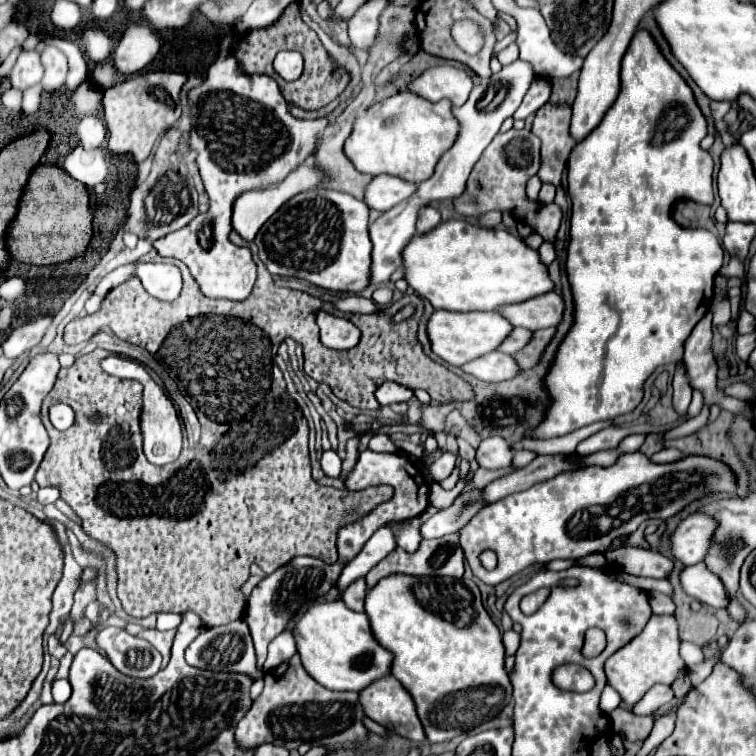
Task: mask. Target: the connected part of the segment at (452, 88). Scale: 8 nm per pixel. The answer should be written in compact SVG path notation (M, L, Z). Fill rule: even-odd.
M438 65L426 69L416 81L410 83L410 91L422 95L428 101L450 99L456 107L462 105L474 87L472 73L454 65Z

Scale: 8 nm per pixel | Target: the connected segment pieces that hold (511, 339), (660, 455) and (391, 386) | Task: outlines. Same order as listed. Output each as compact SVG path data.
M514 329L512 335L508 335L506 343L500 345L500 351L508 353L508 355L514 355L520 349L524 349L530 343L530 339L532 339L532 331L528 331L528 329Z
M664 447L650 457L650 461L666 461L666 463L672 463L674 459L682 459L682 451L672 449L672 447Z
M384 381L378 389L376 389L376 399L382 405L392 405L392 403L406 403L414 397L412 391L408 391L406 387L400 387L394 381Z

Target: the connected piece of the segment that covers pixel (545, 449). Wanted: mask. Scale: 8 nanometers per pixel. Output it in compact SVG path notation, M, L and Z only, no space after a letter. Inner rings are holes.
M611 420L601 421L593 423L591 425L582 427L572 433L561 437L555 437L550 439L525 439L520 443L512 444L512 449L514 452L526 449L530 451L536 451L538 455L556 454L556 453L566 453L570 454L576 451L576 447L580 441L590 437L594 433L612 426L613 422Z

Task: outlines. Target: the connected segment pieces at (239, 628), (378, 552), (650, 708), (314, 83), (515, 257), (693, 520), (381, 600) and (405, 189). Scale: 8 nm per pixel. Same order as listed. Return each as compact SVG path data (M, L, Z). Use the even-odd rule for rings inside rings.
M236 619L220 627L206 627L202 635L188 647L188 663L194 667L206 667L212 671L240 671L252 677L260 675L256 669L256 655L254 655L250 629L244 619Z
M390 525L380 527L364 545L364 549L344 567L340 579L338 579L338 599L342 599L344 589L354 583L356 579L364 577L374 565L378 565L386 555L390 555L396 549L396 533Z
M656 685L656 687L652 687L652 691L648 691L644 695L644 699L640 699L640 703L634 705L632 713L634 715L652 715L658 707L670 703L672 699L674 699L674 691L670 687Z
M294 1L286 7L286 11L282 13L280 21L274 23L272 27L266 29L252 29L248 31L236 45L234 49L234 57L240 61L240 69L246 75L270 75L272 79L276 79L276 83L280 85L282 95L286 97L288 103L304 109L304 111L314 111L320 109L324 105L328 105L330 101L334 101L350 83L350 75L344 67L336 65L336 61L332 59L332 55L324 49L324 45L320 43L316 31L312 31L304 21L302 21L302 11L300 11L300 1ZM284 49L294 49L298 53L302 53L304 57L304 73L300 75L300 79L296 81L284 81L272 67L272 61L276 57L278 51Z
M444 221L426 235L414 235L402 253L406 281L422 299L428 299L434 309L446 311L500 311L506 305L524 303L528 299L554 291L554 281L548 275L548 265L542 263L540 253L532 249L522 237L506 229L482 229L466 221Z
M694 513L680 523L680 527L672 533L672 553L684 565L694 565L706 559L714 533L718 529L718 521L712 515Z
M388 575L366 593L364 607L376 639L394 653L392 675L414 697L428 743L450 741L452 737L482 725L510 701L512 685L504 669L502 633L482 607L476 585L470 589L460 579L452 577Z
M376 175L366 191L366 205L380 213L396 207L416 191L414 183L408 183L394 175Z

